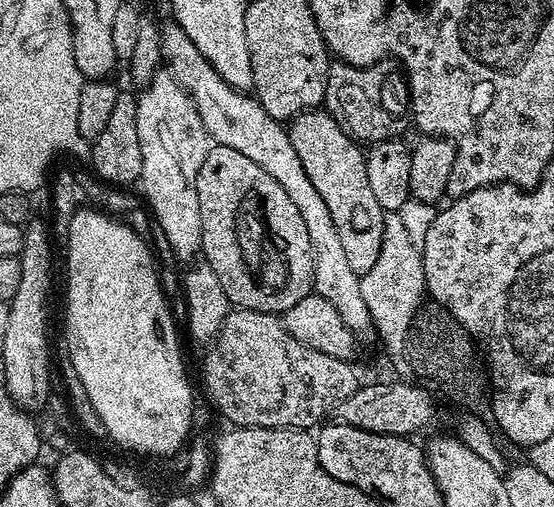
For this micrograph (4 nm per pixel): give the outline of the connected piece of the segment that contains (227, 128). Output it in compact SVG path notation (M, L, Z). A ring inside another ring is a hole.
M176 25L161 28L161 58L165 66L170 66L169 74L174 82L179 83L190 94L196 105L196 113L204 123L204 129L210 134L217 146L236 149L236 153L244 153L251 161L256 161L260 169L264 169L284 188L284 193L292 197L296 209L300 209L300 217L304 217L304 225L308 228L308 241L312 241L312 265L314 266L313 294L324 297L335 307L336 313L355 333L370 331L372 320L364 296L360 293L360 277L348 265L348 256L344 253L340 233L336 233L336 225L332 222L332 213L328 213L328 205L324 205L324 197L316 193L316 185L308 181L308 173L304 173L304 165L300 165L300 157L290 140L290 132L279 120L265 111L257 98L245 90L225 83L208 65L208 61L192 45L192 41Z

